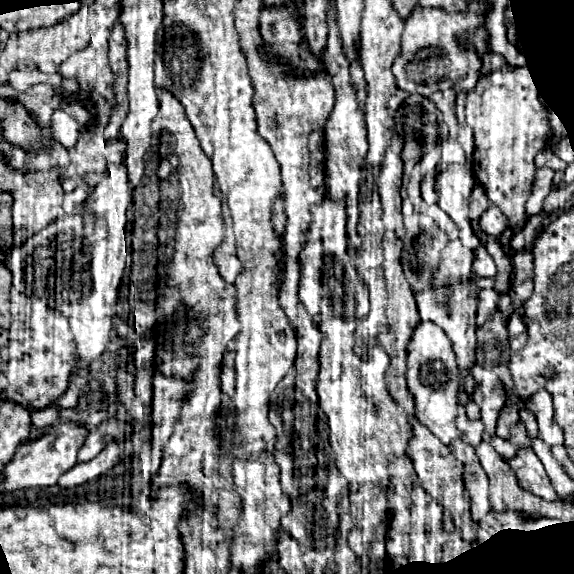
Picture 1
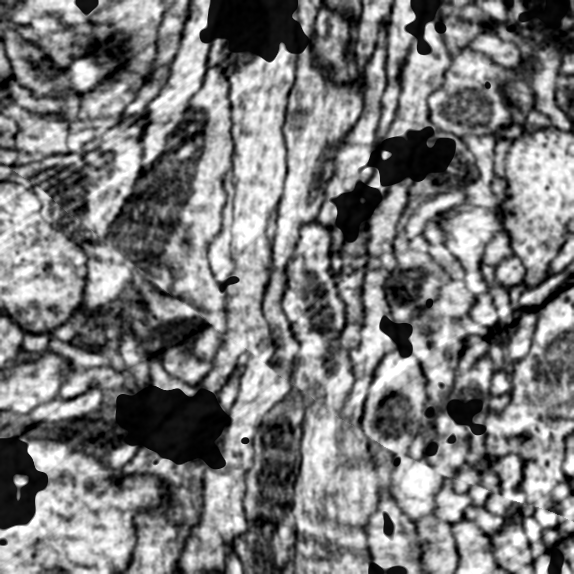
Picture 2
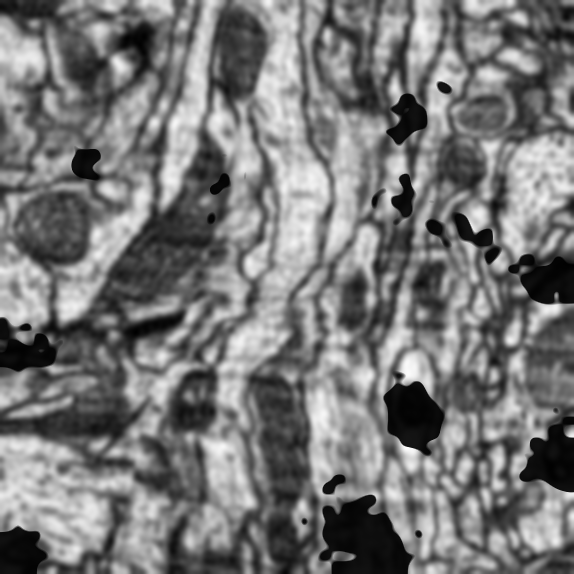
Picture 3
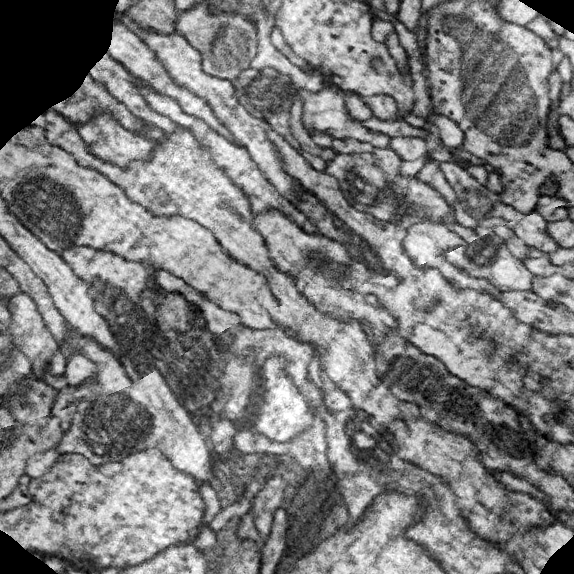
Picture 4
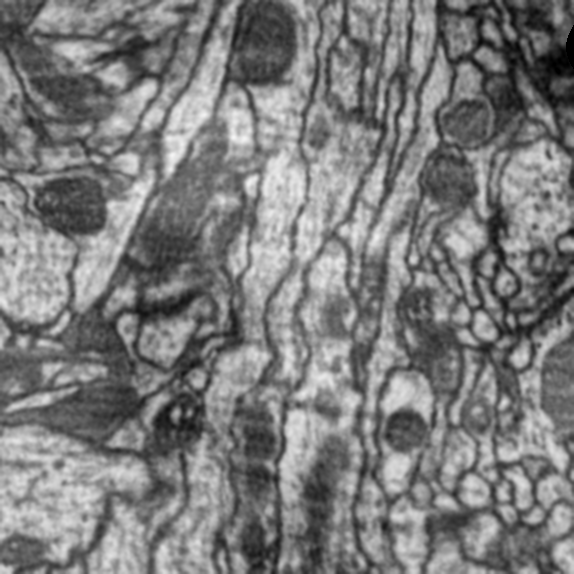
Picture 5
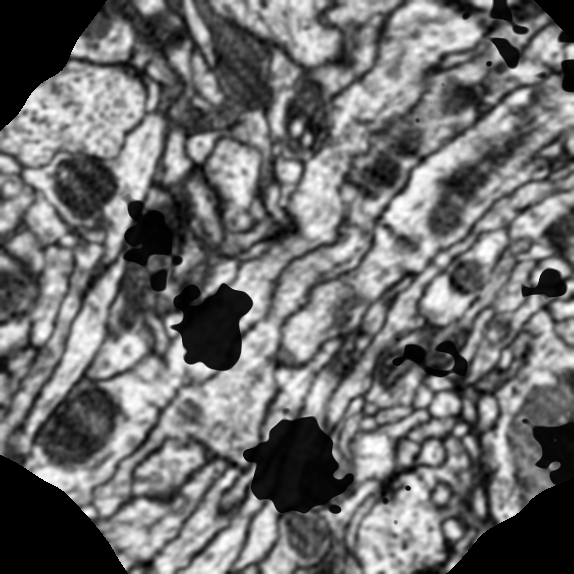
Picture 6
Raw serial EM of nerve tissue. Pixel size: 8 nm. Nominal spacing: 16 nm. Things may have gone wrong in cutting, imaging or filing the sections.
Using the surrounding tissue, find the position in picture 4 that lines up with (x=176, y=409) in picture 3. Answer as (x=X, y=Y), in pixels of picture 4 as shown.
(x=368, y=458)

